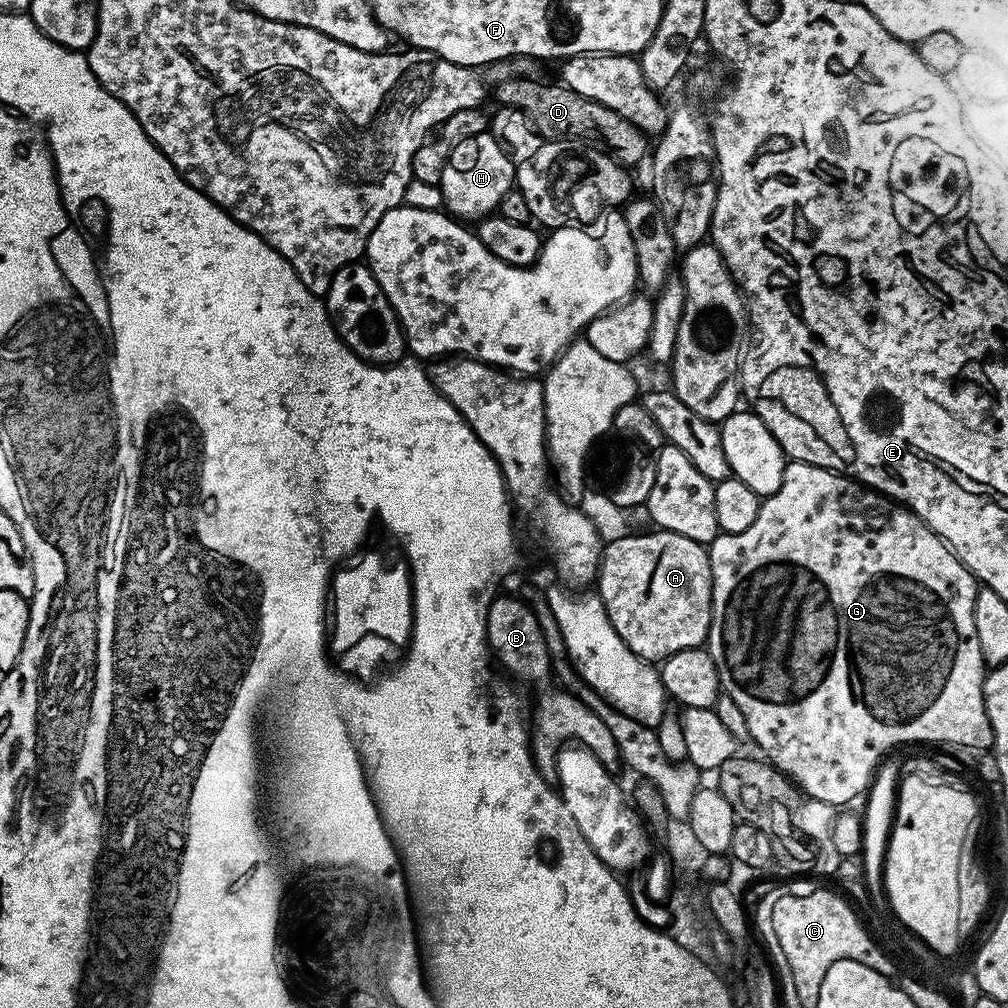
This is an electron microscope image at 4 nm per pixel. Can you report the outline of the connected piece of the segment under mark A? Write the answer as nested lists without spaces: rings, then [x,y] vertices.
[[[663,530],[651,531],[641,536],[629,534],[603,545],[598,595],[624,647],[634,650],[634,654],[646,662],[663,662],[678,654],[678,650],[699,648],[707,641],[712,617],[712,567],[708,548],[694,542],[694,538],[682,538],[682,534]]]

